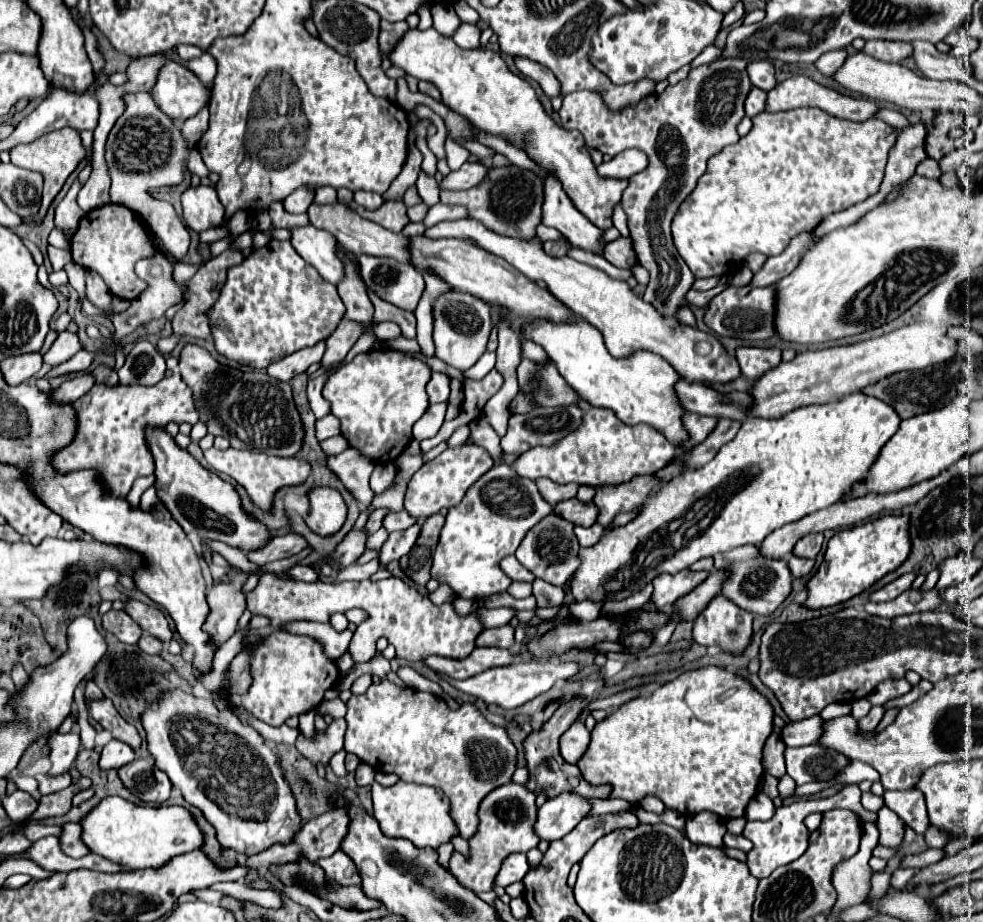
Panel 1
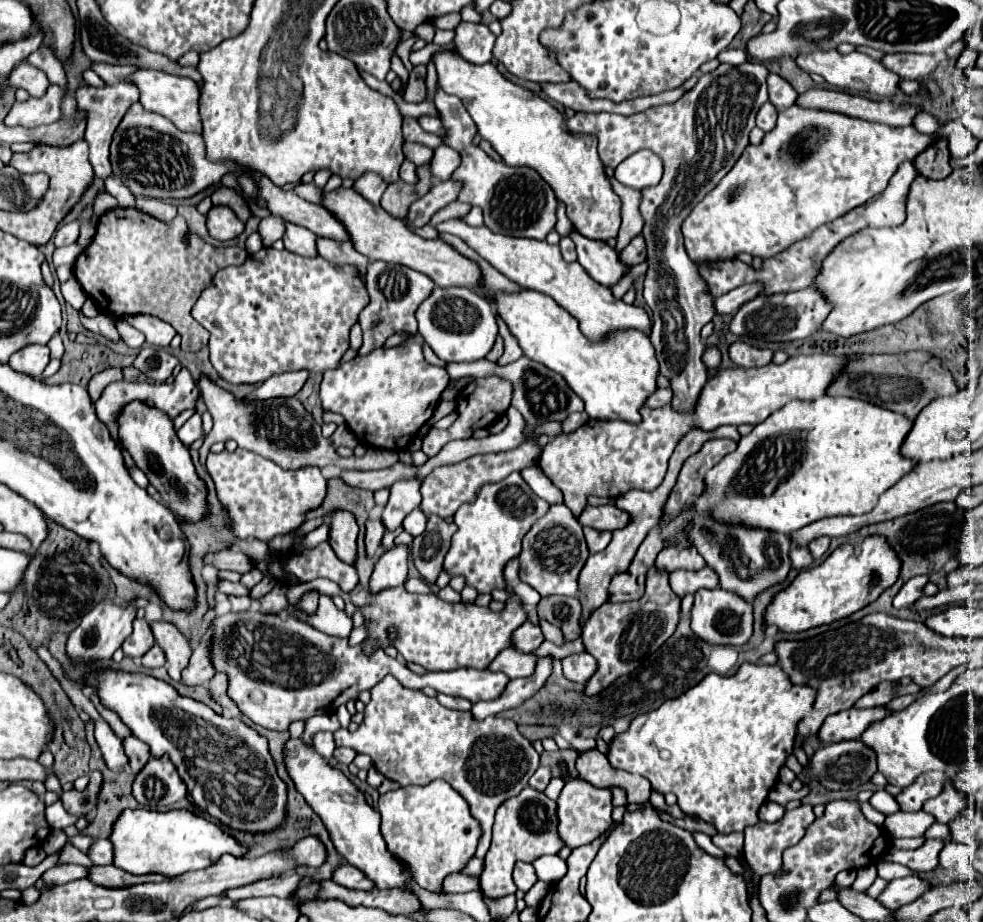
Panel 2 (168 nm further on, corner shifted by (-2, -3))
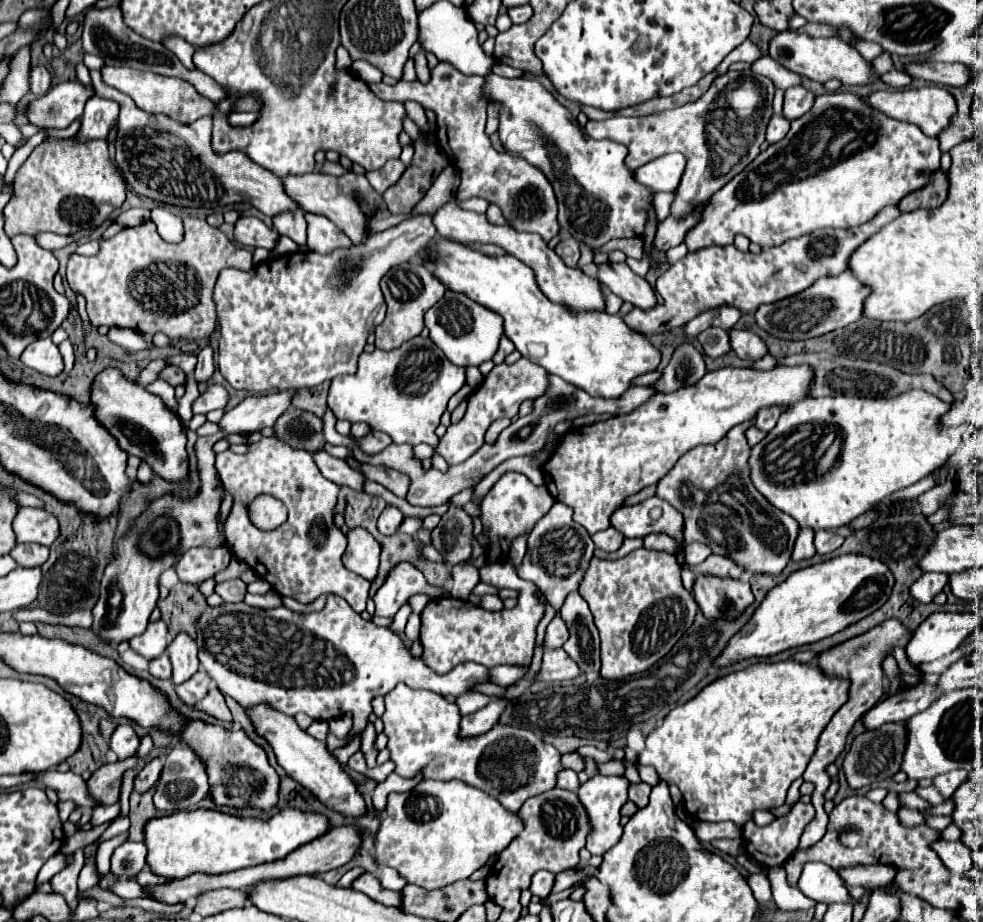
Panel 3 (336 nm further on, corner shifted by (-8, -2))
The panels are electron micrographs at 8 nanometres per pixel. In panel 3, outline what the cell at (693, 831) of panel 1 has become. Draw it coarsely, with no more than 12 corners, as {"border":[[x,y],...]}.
{"border":[[763,873],[747,875],[755,899],[761,905],[771,901],[769,881]]}

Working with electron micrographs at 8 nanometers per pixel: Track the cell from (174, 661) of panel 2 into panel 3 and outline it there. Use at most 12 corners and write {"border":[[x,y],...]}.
{"border":[[177,633],[167,647],[173,683],[181,685],[197,669],[197,643]]}

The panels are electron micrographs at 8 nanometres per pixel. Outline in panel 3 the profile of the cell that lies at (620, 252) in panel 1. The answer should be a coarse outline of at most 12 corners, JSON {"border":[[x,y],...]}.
{"border":[[703,205],[683,219],[659,223],[653,249],[667,251],[683,243],[701,219]]}

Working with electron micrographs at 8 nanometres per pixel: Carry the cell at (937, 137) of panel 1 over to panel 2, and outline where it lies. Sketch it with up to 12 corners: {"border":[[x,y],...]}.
{"border":[[945,140],[921,152],[913,164],[919,176],[943,180],[951,174]]}

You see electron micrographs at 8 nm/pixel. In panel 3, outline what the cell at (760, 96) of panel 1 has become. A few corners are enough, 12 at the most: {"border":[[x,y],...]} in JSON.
{"border":[[773,115],[767,141],[777,143],[787,135],[789,121]]}

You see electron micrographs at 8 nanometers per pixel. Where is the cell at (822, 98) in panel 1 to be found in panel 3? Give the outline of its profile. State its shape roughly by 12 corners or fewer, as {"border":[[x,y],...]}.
{"border":[[937,85],[875,91],[867,103],[937,137],[955,115]]}

